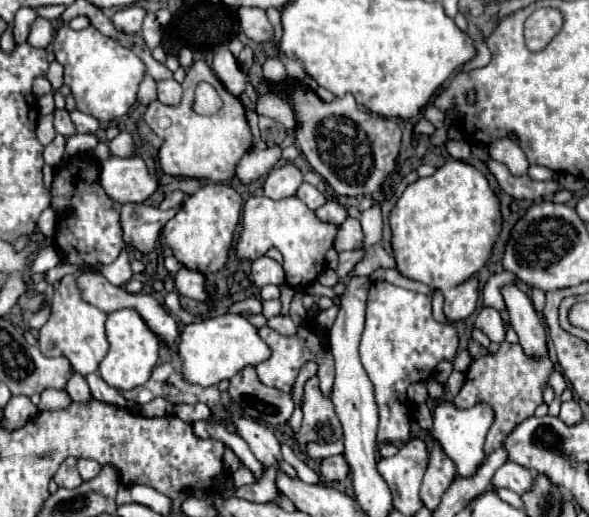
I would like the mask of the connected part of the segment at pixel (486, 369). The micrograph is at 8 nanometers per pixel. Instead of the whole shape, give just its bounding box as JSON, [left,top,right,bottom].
[455,343,555,453]

